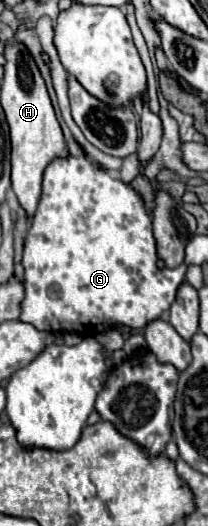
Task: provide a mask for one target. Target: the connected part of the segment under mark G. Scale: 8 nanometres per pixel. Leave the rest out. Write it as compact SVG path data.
M67 155L67 157L57 157L53 159L45 173L43 173L43 195L39 199L37 211L31 217L31 227L25 235L25 245L23 245L23 287L25 287L25 297L21 301L21 321L27 321L31 325L35 325L41 331L51 331L51 333L79 333L79 335L97 335L103 333L107 329L113 327L131 327L131 329L141 329L145 327L149 321L155 321L163 315L167 315L171 303L175 301L175 291L179 289L179 285L185 279L185 271L187 265L179 265L175 269L157 267L157 245L155 245L155 237L151 231L151 215L143 203L143 197L127 183L113 179L107 171L103 171L97 163L93 163L87 155L83 157L75 157L75 155Z

